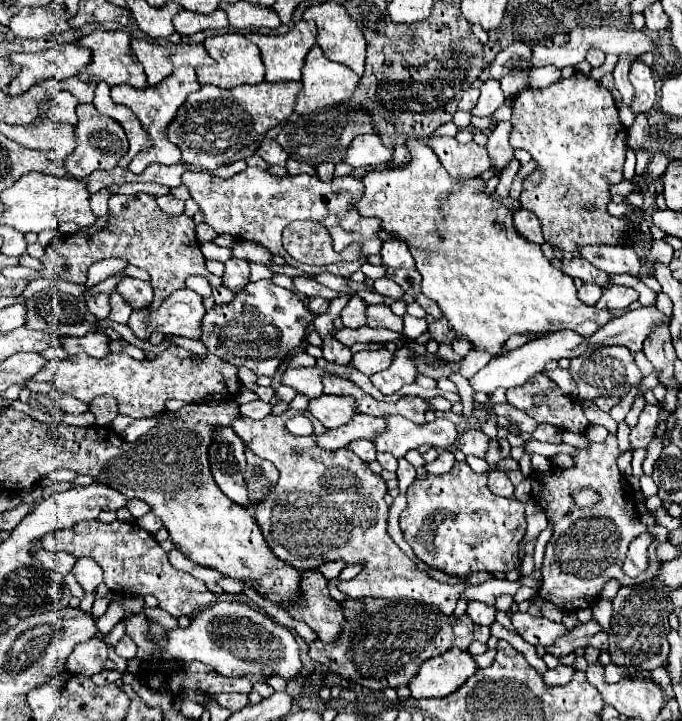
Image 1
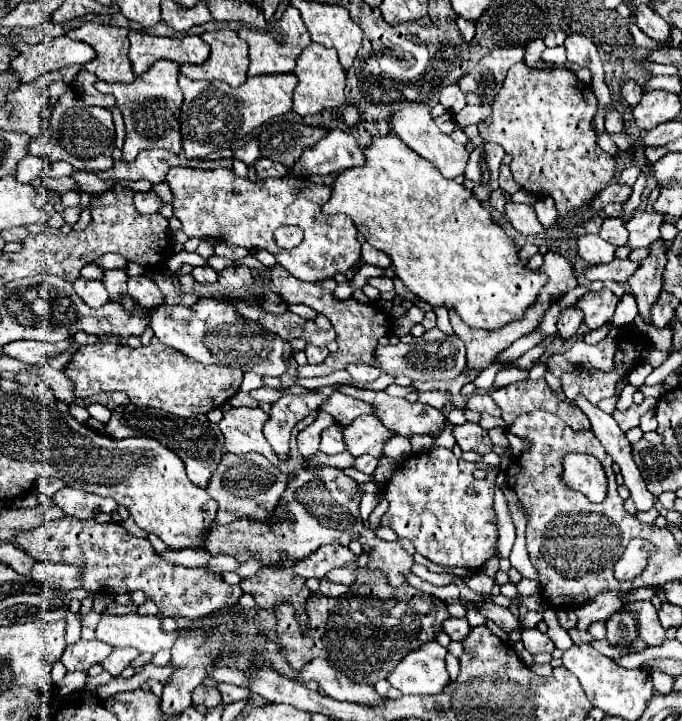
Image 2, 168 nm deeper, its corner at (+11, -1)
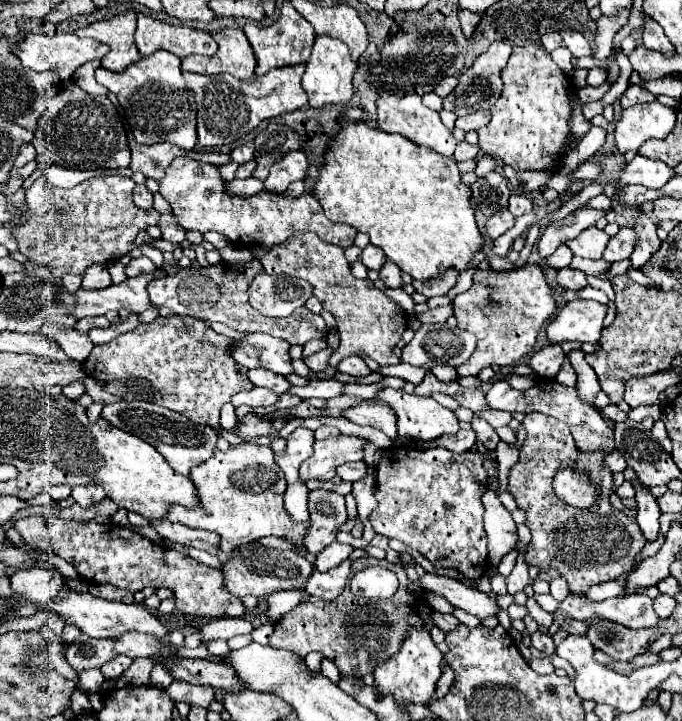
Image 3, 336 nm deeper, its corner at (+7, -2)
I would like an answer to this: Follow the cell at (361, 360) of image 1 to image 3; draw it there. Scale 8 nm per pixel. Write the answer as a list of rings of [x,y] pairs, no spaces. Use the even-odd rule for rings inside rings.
[[[448,323],[422,325],[414,339],[402,349],[402,361],[432,369],[434,365],[462,365],[476,349],[476,337],[464,329],[450,329]]]

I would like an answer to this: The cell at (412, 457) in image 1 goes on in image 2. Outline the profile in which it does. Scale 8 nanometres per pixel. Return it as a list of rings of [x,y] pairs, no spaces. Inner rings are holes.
[[[396,436],[396,438],[386,442],[386,450],[388,450],[390,458],[394,458],[396,462],[404,462],[410,456],[412,446],[410,446],[410,440],[406,436]]]

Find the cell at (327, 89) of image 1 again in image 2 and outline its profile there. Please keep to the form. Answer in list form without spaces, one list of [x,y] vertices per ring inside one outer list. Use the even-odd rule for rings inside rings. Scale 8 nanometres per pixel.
[[[310,44],[302,50],[294,74],[298,76],[298,86],[294,90],[294,104],[292,110],[300,116],[316,114],[326,108],[338,108],[344,104],[344,86],[346,86],[346,72],[338,62],[338,54],[332,48],[322,48],[320,44]]]

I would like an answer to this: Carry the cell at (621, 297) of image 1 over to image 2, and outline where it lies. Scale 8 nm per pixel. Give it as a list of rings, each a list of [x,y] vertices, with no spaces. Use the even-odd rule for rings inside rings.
[[[602,288],[598,292],[588,292],[584,298],[578,300],[578,308],[582,308],[582,312],[584,312],[584,324],[590,330],[602,326],[604,322],[608,322],[614,316],[618,302],[620,302],[620,298],[610,288]]]

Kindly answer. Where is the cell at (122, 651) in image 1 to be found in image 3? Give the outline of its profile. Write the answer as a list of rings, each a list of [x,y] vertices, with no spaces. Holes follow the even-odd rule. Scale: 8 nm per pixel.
[[[118,655],[118,657],[112,659],[110,663],[106,663],[100,671],[102,671],[102,675],[104,675],[106,679],[116,679],[118,675],[122,675],[122,673],[130,667],[130,663],[132,663],[130,657],[126,657],[126,655]]]

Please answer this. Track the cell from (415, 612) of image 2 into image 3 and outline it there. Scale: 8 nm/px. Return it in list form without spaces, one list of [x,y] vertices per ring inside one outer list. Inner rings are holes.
[[[406,573],[398,575],[398,591],[390,599],[372,601],[366,605],[364,611],[354,609],[354,597],[350,593],[350,587],[346,585],[344,593],[324,603],[322,599],[310,597],[308,601],[302,601],[296,609],[286,613],[274,627],[274,635],[270,639],[270,645],[274,649],[288,649],[294,651],[298,657],[306,657],[310,651],[320,651],[326,659],[330,659],[338,671],[340,677],[364,677],[374,671],[374,667],[382,661],[388,661],[394,657],[396,649],[400,647],[404,633],[408,627],[418,629],[432,629],[432,607],[422,601],[420,597],[406,591],[408,577]]]

